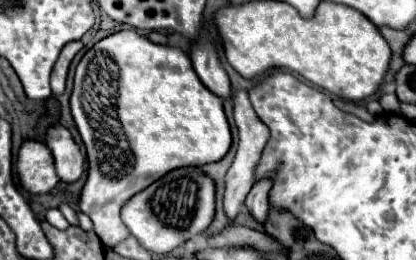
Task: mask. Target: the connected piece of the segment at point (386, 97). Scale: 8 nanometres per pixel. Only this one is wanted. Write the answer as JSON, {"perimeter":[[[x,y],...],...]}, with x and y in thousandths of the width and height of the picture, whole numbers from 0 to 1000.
{"perimeter":[[[925,354],[925,362],[916,362],[911,369],[911,400],[916,400],[916,415],[925,423],[925,431],[959,431],[959,385],[954,385],[954,369],[950,369],[950,354]]]}

